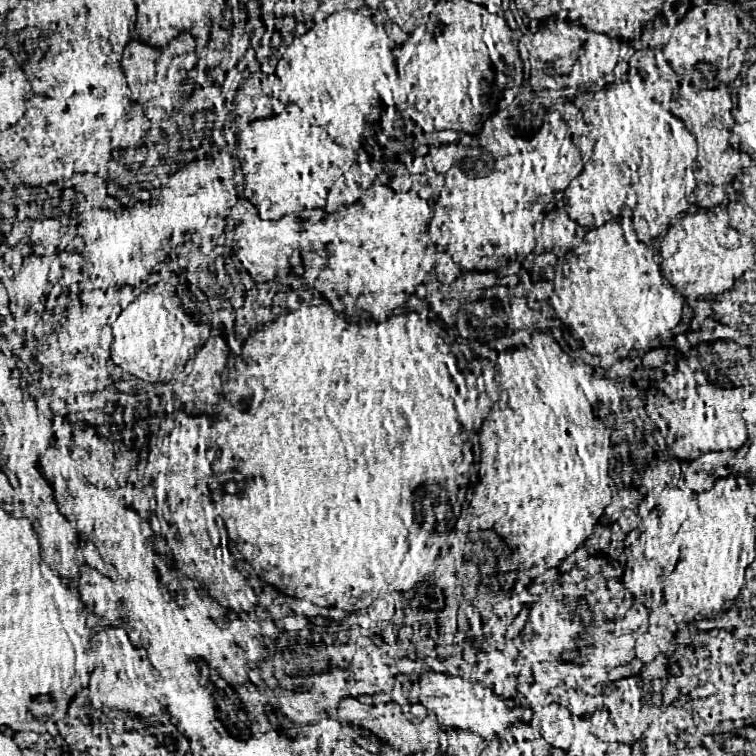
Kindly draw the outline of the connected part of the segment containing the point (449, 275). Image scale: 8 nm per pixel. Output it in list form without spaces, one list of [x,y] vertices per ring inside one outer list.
[[[439,254],[437,256],[437,262],[435,262],[435,270],[437,270],[437,276],[445,282],[445,284],[453,284],[459,276],[461,276],[461,270],[455,262],[451,262],[451,258],[447,254]]]

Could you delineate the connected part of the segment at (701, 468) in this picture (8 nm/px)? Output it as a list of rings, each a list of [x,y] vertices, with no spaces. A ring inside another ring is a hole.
[[[703,452],[695,460],[681,464],[681,480],[693,492],[707,490],[717,478],[731,476],[735,466],[735,452]]]

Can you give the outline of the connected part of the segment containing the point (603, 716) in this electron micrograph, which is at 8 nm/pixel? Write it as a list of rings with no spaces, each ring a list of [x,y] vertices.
[[[657,656],[651,664],[645,664],[635,676],[627,676],[609,684],[603,708],[589,718],[589,726],[593,728],[593,736],[597,736],[597,740],[601,740],[603,744],[621,742],[627,746],[641,740],[651,722],[657,720],[657,716],[677,698],[679,690],[669,680],[663,660],[663,656]]]

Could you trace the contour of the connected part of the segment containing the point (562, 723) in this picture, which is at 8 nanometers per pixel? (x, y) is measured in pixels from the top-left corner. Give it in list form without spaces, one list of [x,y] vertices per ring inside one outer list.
[[[549,704],[537,710],[533,714],[531,726],[549,746],[567,750],[573,742],[573,716],[567,708],[559,704]]]

